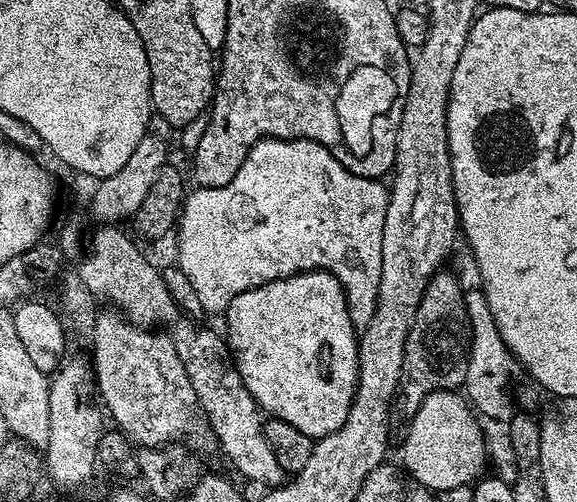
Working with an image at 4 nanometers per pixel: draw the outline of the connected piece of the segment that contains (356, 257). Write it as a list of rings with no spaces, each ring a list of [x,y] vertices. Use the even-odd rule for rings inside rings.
[[[257,140],[252,150],[244,158],[240,170],[236,170],[236,178],[228,182],[228,186],[219,188],[199,188],[185,197],[180,213],[180,219],[176,225],[176,237],[178,236],[178,260],[177,267],[184,274],[188,274],[188,282],[192,282],[196,294],[200,298],[202,312],[225,313],[226,308],[236,298],[236,294],[244,294],[244,290],[252,290],[256,286],[264,286],[273,280],[283,280],[289,276],[295,276],[298,272],[331,272],[342,284],[346,291],[346,301],[350,307],[350,317],[355,329],[361,330],[372,322],[372,314],[376,314],[378,291],[380,290],[380,270],[382,269],[382,243],[384,242],[384,214],[390,197],[387,185],[382,185],[377,179],[368,176],[358,176],[350,172],[335,158],[322,144],[311,140]]]

